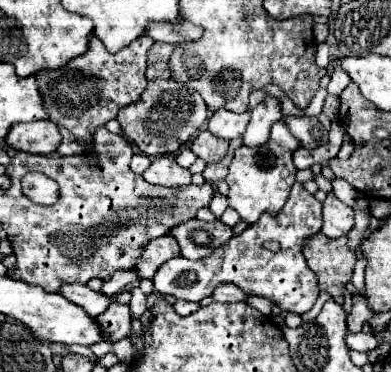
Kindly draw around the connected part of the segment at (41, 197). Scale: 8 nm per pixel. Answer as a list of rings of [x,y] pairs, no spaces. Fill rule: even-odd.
[[[27,173],[23,179],[23,191],[27,193],[27,197],[33,203],[41,203],[41,205],[53,205],[57,201],[57,183],[53,183],[51,179],[47,179],[43,173]]]

